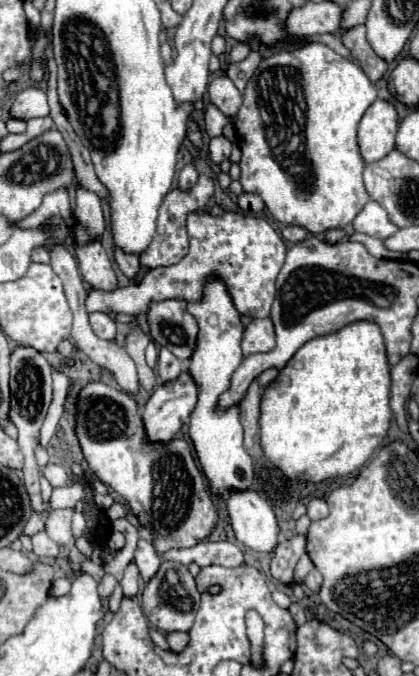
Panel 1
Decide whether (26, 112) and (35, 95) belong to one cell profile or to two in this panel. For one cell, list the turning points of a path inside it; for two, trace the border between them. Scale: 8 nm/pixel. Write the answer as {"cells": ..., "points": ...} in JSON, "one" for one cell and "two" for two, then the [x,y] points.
{"cells":"one","points":[[27,104]]}

